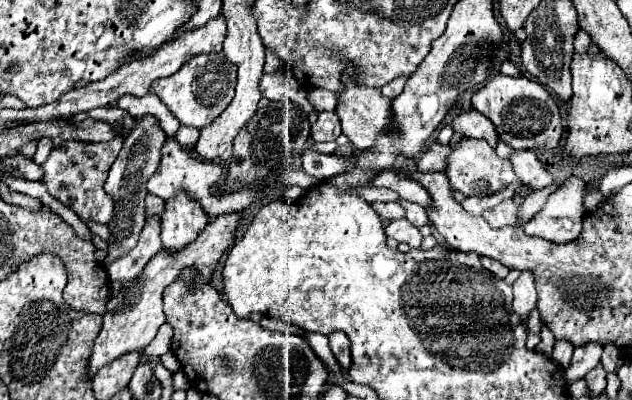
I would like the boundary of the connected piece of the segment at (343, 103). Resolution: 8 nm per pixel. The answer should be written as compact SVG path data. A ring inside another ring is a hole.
M347 67L345 69L345 75L343 75L345 91L337 93L339 105L337 105L335 113L339 115L341 125L343 125L343 133L349 137L349 141L357 149L367 151L367 149L375 147L379 135L383 135L385 131L389 131L393 127L393 107L391 107L391 101L385 99L379 89L369 89L369 87L357 85L355 71L357 71L355 67Z

